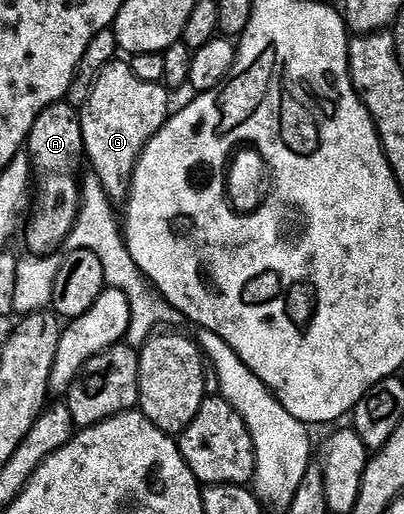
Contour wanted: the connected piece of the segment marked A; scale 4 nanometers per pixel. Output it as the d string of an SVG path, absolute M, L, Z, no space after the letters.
M69 103L48 107L36 119L28 142L28 165L32 170L32 185L38 188L38 198L33 198L30 226L26 229L27 254L49 258L58 248L62 249L69 233L77 223L81 203L80 170L84 165L84 135L79 110Z

